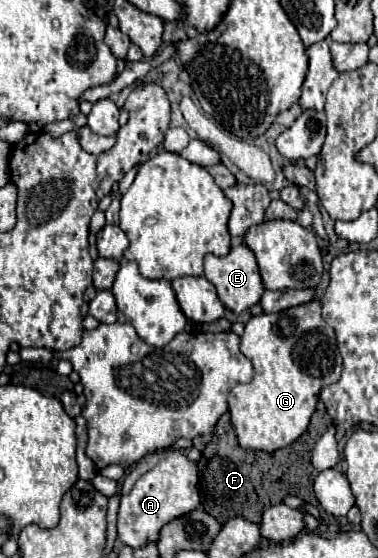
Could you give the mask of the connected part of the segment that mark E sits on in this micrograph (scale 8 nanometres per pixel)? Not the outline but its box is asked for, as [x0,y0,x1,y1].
[205,242,265,314]

